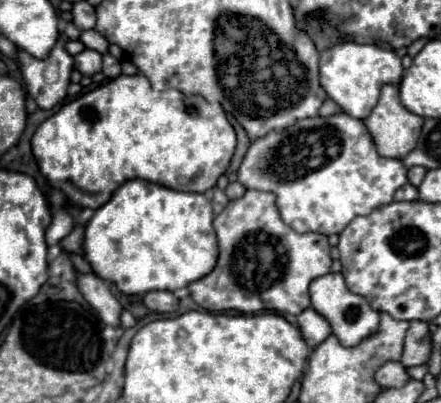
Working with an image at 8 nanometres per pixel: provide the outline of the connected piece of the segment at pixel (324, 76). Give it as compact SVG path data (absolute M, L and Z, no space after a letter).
M341 41L321 51L321 85L327 95L351 117L365 119L379 99L379 91L385 83L401 81L401 59L395 51L381 45L361 45L355 41Z

